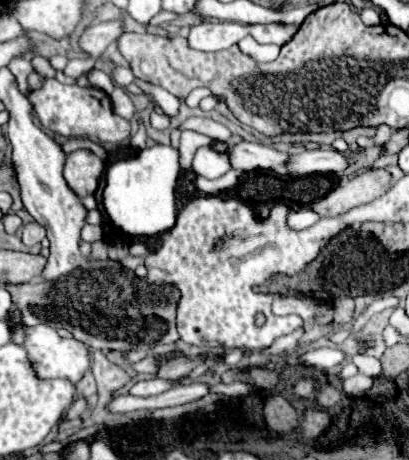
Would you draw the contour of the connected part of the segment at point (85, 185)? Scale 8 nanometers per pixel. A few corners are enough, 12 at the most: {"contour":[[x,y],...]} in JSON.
{"contour":[[89,150],[67,156],[63,176],[79,198],[95,194],[105,162]]}

